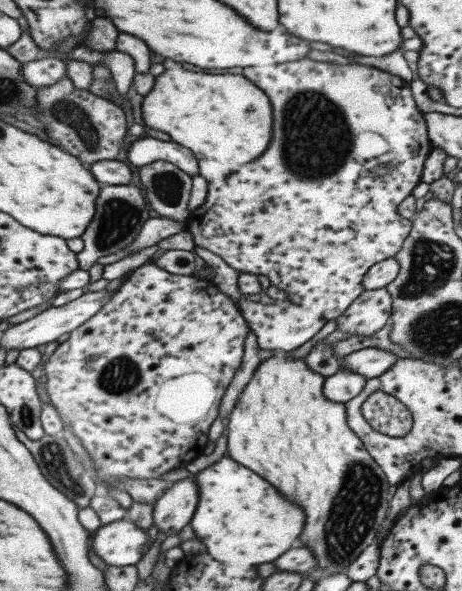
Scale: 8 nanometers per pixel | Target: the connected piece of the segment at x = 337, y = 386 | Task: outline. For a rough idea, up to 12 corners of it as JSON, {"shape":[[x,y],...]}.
{"shape":[[347,368],[325,378],[327,400],[345,402],[361,393],[367,378]]}

